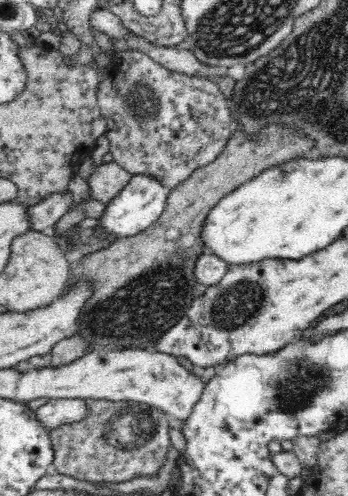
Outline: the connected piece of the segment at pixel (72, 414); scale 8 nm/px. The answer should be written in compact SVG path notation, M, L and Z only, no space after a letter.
M68 397L49 399L44 406L34 410L34 419L43 430L51 431L62 424L74 423L88 416L91 411L84 399L71 399Z

